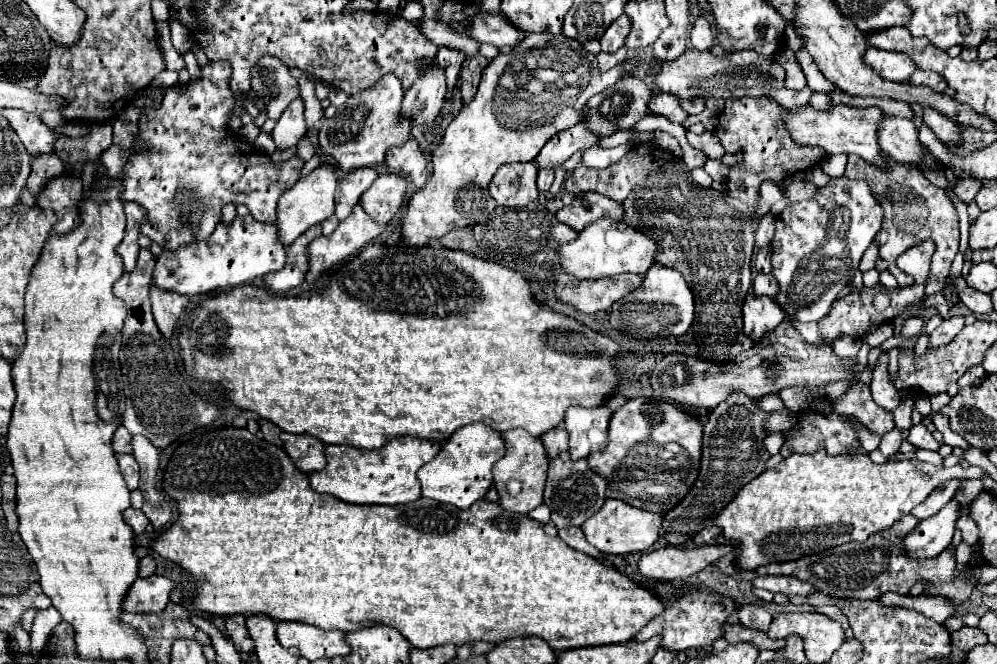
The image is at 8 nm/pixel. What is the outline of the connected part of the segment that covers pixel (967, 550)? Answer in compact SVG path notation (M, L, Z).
M961 543L961 545L955 549L955 559L957 559L957 563L961 563L961 565L969 565L971 559L973 559L973 547Z

